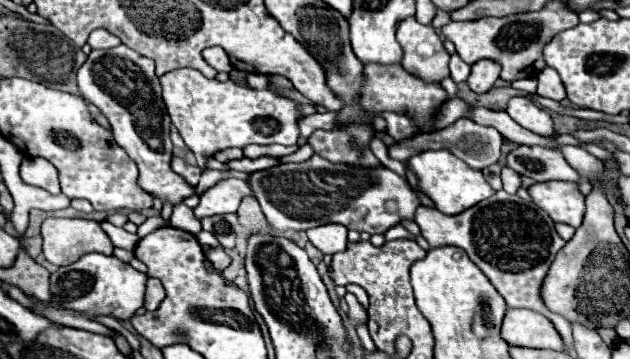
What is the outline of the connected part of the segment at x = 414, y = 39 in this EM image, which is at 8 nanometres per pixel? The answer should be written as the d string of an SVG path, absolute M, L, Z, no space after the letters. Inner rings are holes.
M406 18L396 30L396 40L404 50L402 68L406 68L410 74L422 78L428 84L440 84L450 76L450 54L432 26L420 24L416 18Z

